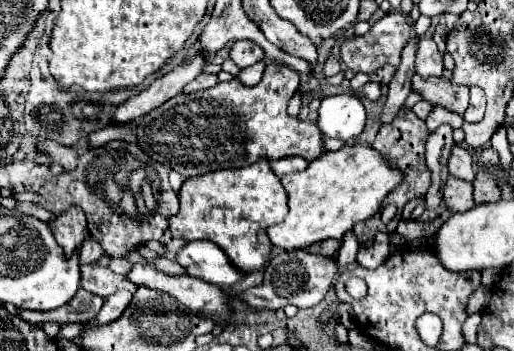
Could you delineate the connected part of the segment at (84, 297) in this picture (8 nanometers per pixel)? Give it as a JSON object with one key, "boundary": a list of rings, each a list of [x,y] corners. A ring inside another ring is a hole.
{"boundary":[[[83,288],[77,290],[75,298],[71,302],[67,302],[65,306],[57,308],[57,310],[51,310],[51,312],[33,312],[33,310],[17,310],[17,314],[31,322],[31,324],[43,324],[43,322],[57,322],[57,324],[69,324],[69,322],[75,322],[75,324],[85,324],[85,322],[91,322],[95,320],[97,312],[101,310],[103,306],[103,298],[101,296],[95,296]]]}

